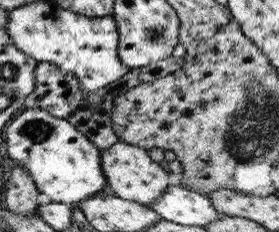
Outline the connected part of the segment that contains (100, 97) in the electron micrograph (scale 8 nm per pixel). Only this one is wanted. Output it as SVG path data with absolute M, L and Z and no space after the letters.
M183 45L176 47L176 55L171 58L161 60L157 63L150 63L147 67L129 69L126 75L112 81L112 83L102 87L99 91L93 93L84 93L80 81L76 79L74 73L65 72L56 65L47 62L40 62L39 67L35 70L36 87L34 93L27 99L27 106L29 108L40 108L48 111L52 115L69 120L75 124L84 135L87 135L89 140L95 143L101 149L108 149L114 143L118 143L121 139L114 132L112 128L112 111L114 111L114 99L118 95L122 95L140 85L140 83L148 83L148 81L156 81L156 79L165 78L174 73L174 71L182 68L185 63L186 49Z

